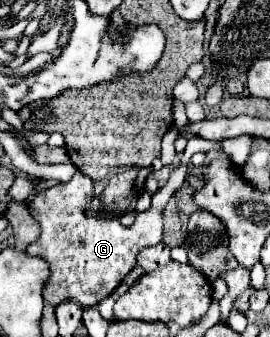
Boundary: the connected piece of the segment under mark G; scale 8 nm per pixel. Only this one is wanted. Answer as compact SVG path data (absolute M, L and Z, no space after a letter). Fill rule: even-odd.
M174 167L166 187L152 195L152 205L148 211L136 213L132 227L122 227L120 221L100 221L84 215L86 203L92 195L92 179L80 171L74 173L68 183L58 183L40 191L30 203L30 215L40 223L42 233L40 239L26 249L26 253L44 257L50 265L50 279L44 285L44 299L54 307L68 299L80 303L82 307L90 307L110 295L136 267L136 253L142 247L162 241L162 211L174 191L184 183L184 179L186 167Z

